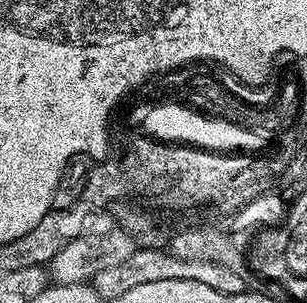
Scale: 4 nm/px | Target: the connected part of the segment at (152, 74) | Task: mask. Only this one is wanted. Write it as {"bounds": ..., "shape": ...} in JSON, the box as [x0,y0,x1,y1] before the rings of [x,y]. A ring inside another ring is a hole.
{"bounds":[125,54,279,117],"shape":[[[195,54],[193,60],[175,62],[164,70],[151,70],[145,77],[137,79],[136,84],[128,86],[125,100],[130,111],[142,111],[144,114],[163,110],[163,106],[178,106],[181,103],[208,116],[220,117],[225,112],[221,110],[237,110],[247,100],[261,107],[263,113],[269,114],[279,104],[275,98],[276,90],[269,87],[250,85],[242,73],[232,75],[226,60],[204,60],[203,54]],[[215,73],[220,80],[215,80]]]}

